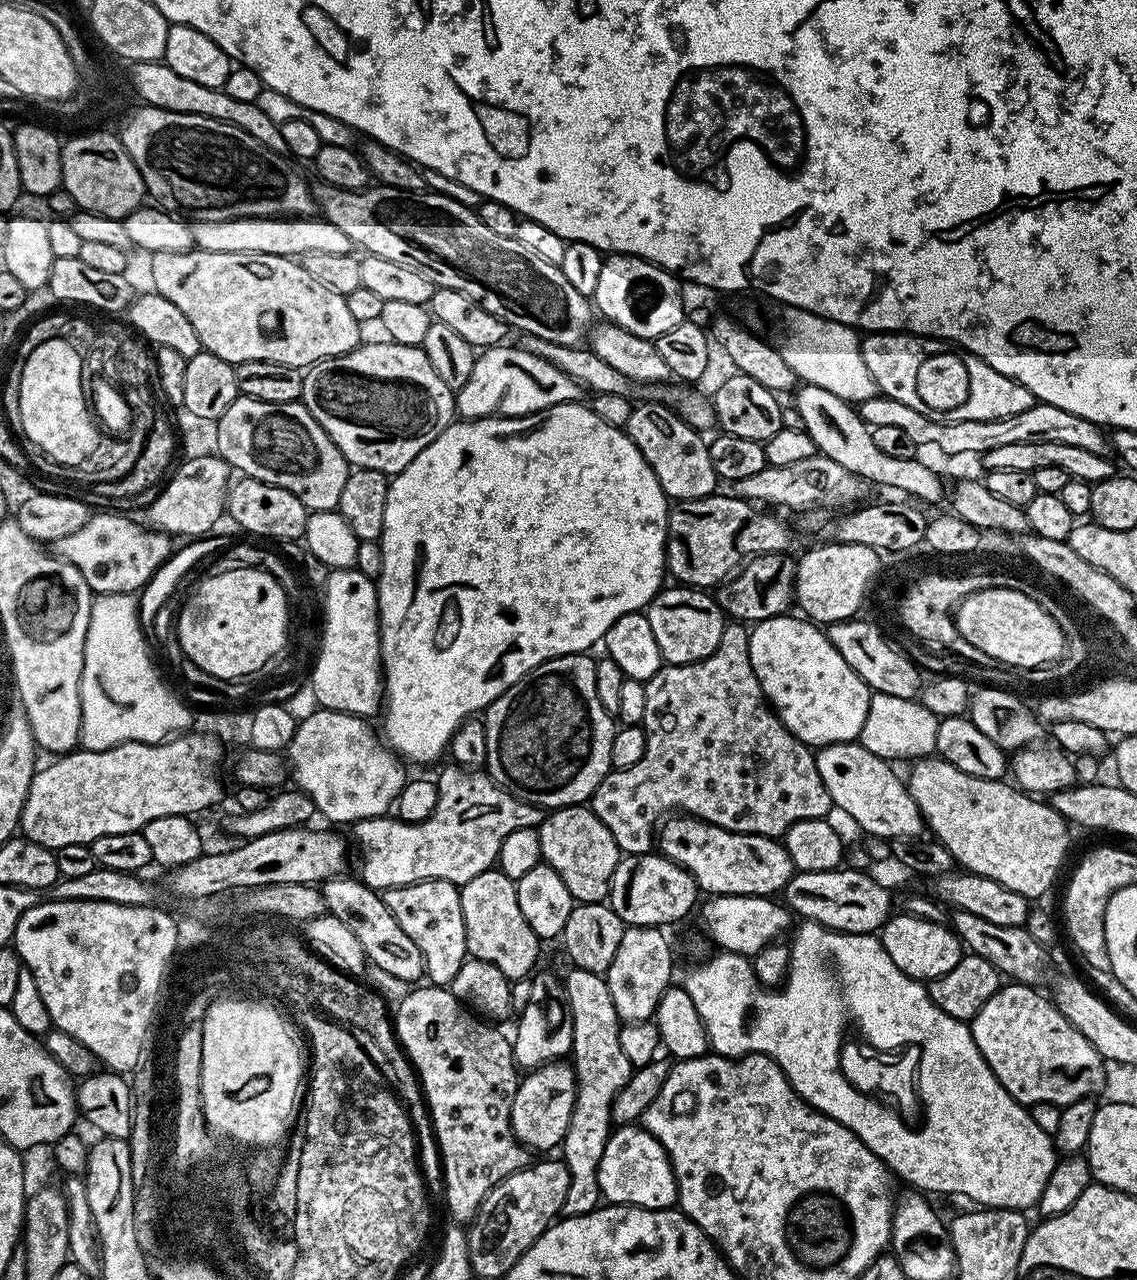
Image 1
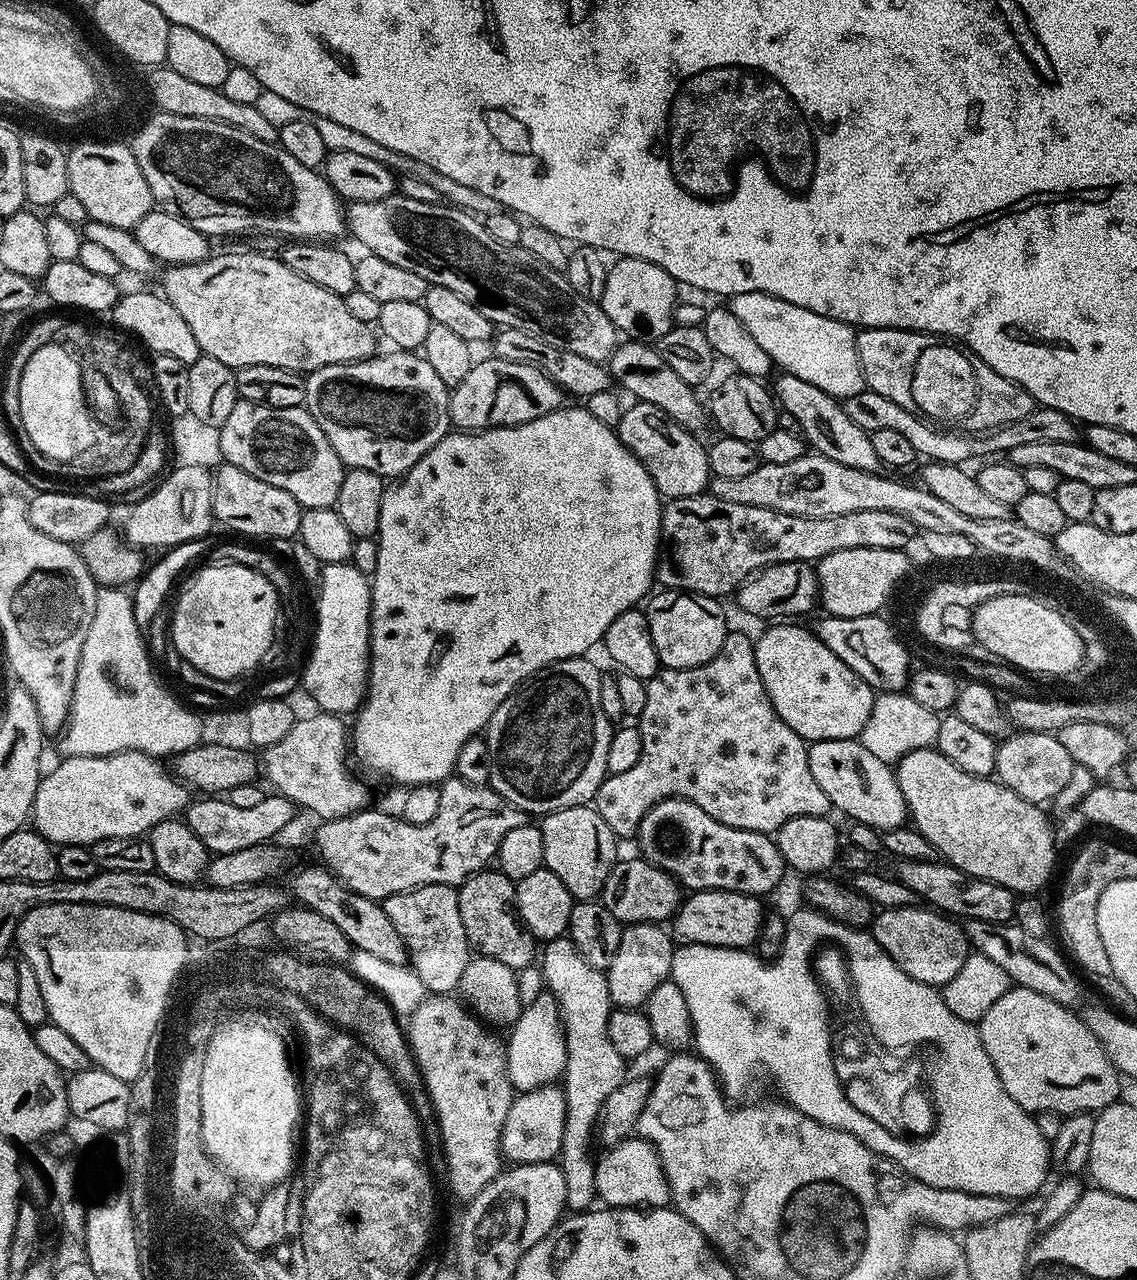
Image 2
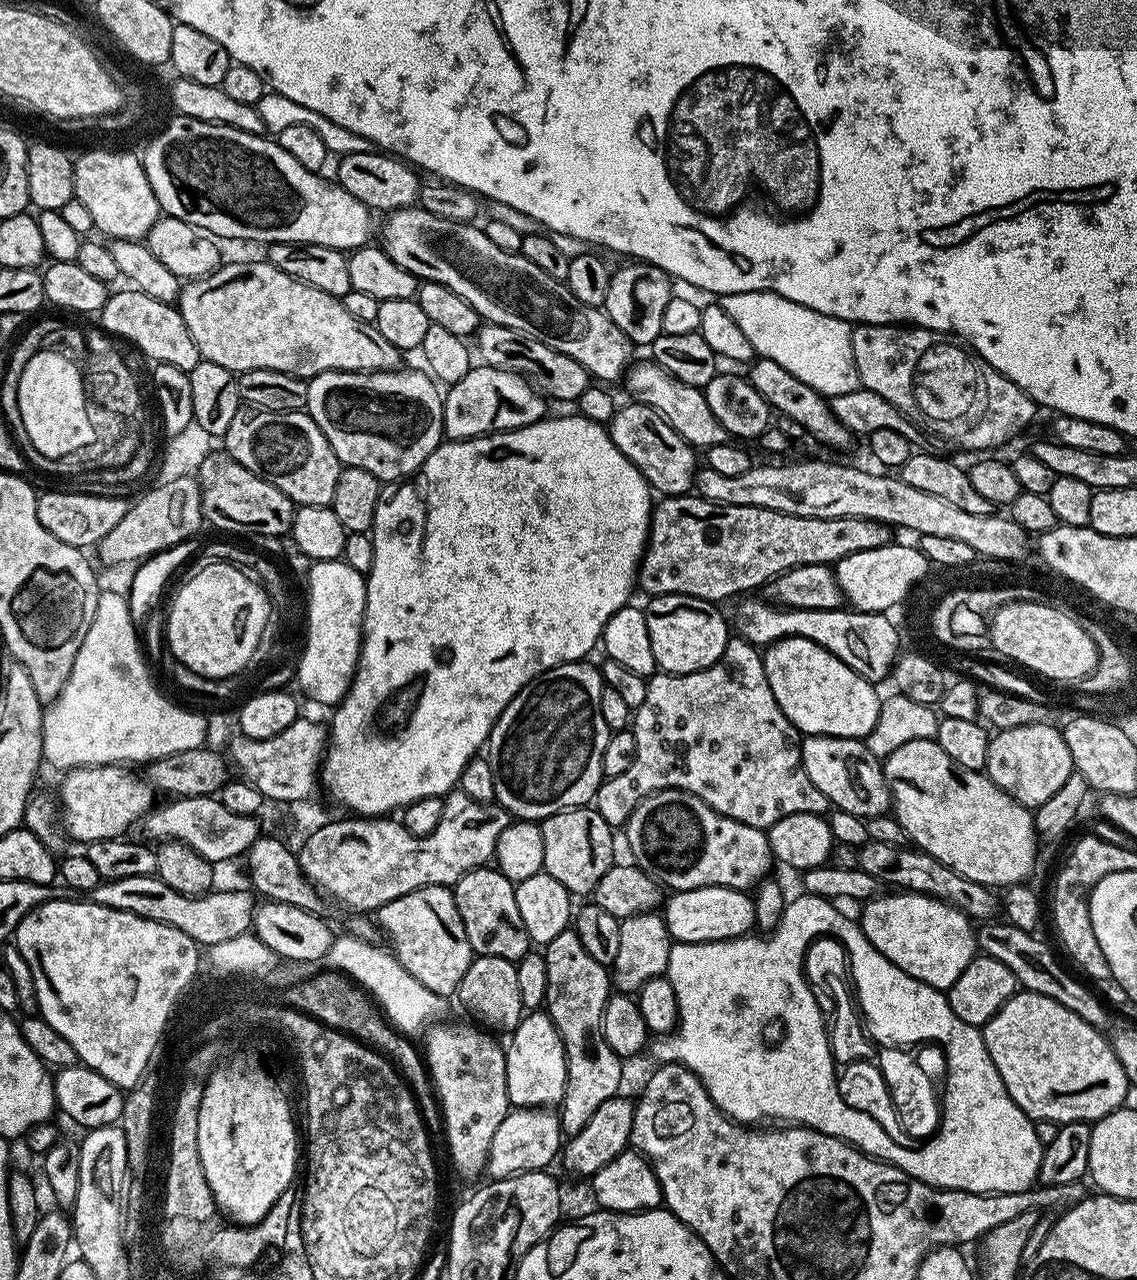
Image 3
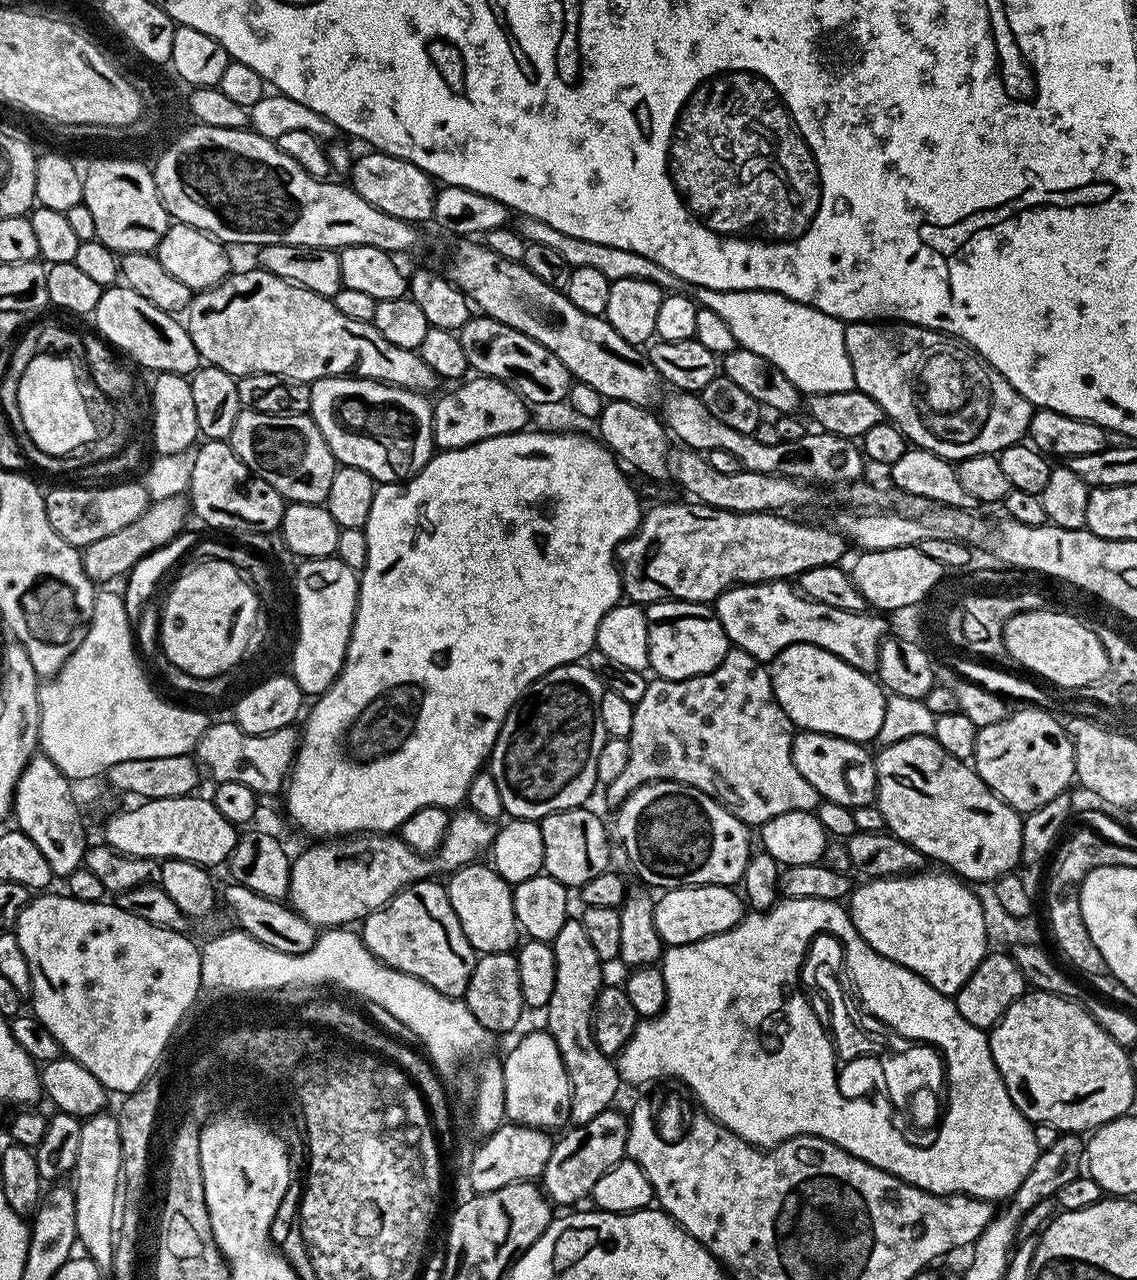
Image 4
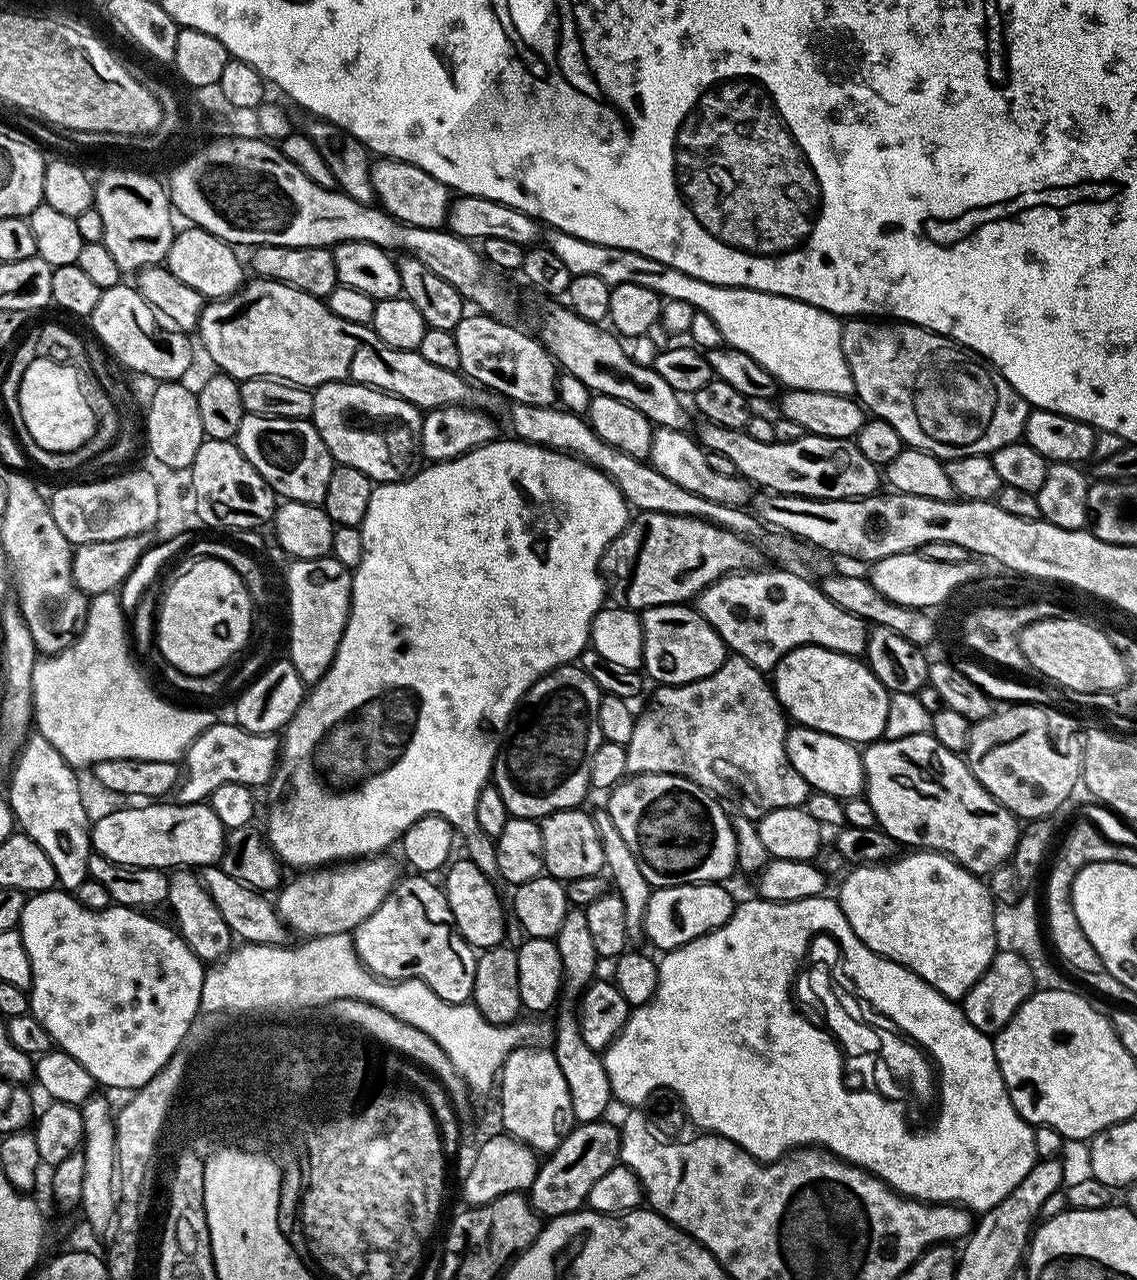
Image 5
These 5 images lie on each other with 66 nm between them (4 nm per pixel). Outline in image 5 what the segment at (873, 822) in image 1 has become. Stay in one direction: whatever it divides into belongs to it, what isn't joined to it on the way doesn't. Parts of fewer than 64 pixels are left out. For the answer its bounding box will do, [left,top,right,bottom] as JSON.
[786,726,865,801]

